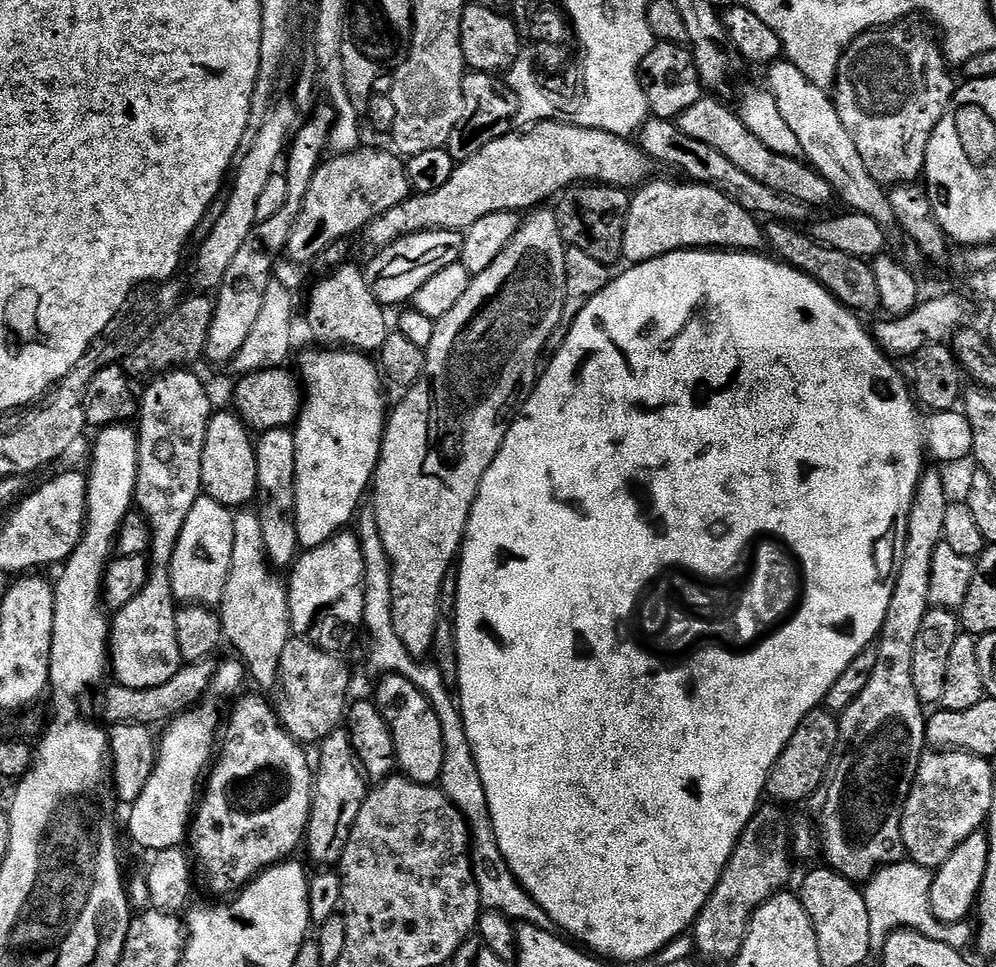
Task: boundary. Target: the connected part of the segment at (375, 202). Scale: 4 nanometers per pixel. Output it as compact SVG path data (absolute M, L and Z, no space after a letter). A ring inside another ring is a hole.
M361 146L355 152L345 152L333 155L321 163L320 169L314 174L310 182L310 190L306 190L306 198L294 218L294 226L290 230L290 238L286 249L286 256L296 264L311 265L316 256L327 250L332 243L345 238L352 238L355 232L363 233L378 214L392 210L402 201L408 199L408 170L405 161L395 151L379 152L376 148Z

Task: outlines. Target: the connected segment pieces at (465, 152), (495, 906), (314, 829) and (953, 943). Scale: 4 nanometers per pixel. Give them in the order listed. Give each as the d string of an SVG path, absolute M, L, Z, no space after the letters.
M469 71L462 82L462 114L458 117L458 126L450 130L450 138L446 145L450 158L462 161L474 158L478 150L484 149L494 138L502 138L513 131L516 119L517 101L503 79L490 72Z
M364 510L359 513L358 535L362 546L362 558L366 562L366 582L364 583L364 628L366 636L372 639L372 649L368 652L368 664L376 671L376 674L391 674L394 676L405 676L418 690L424 692L424 697L434 706L434 714L438 714L438 722L442 722L442 738L444 739L444 753L442 754L442 774L440 775L438 786L458 806L460 813L466 818L468 823L468 835L470 837L470 851L472 853L472 873L474 882L478 882L478 894L481 905L489 912L502 912L509 916L514 922L522 924L533 924L539 928L551 929L553 923L551 918L530 898L530 894L521 888L519 882L514 878L506 858L502 858L502 850L498 846L498 838L494 834L494 822L490 818L490 802L486 802L486 786L482 786L482 774L478 774L478 762L474 758L474 750L470 746L470 738L466 734L464 720L460 716L460 709L454 699L453 689L442 678L442 674L436 668L435 663L425 662L423 659L414 657L406 646L398 639L398 633L394 631L394 614L392 613L392 563L388 561L386 550L382 546L380 531L376 525L376 515L371 510Z
M337 730L324 737L318 745L320 761L314 764L312 786L312 809L308 819L306 849L316 866L336 866L346 850L346 842L354 830L354 818L362 810L362 802L368 797L370 781L360 766L360 759L347 731Z
M901 862L879 868L872 879L863 885L866 910L870 914L870 942L873 949L883 949L889 934L897 928L909 928L912 932L920 932L938 942L946 942L952 948L964 950L967 949L967 944L969 947L974 938L971 923L943 924L938 918L934 918L934 910L930 904L932 877L933 873L927 868L911 862Z

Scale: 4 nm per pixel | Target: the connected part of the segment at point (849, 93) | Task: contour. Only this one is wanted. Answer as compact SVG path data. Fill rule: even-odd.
M912 18L907 22L893 24L887 28L877 28L871 32L862 34L842 54L842 62L838 66L834 89L835 108L838 118L841 119L847 133L854 140L854 145L858 148L859 157L862 158L863 165L880 185L911 184L921 179L928 143L938 126L938 122L944 117L944 111L948 109L948 103L952 100L954 83L952 84L952 76L948 73L948 68L950 69L949 61L945 57L941 41L934 35L933 25L920 18Z

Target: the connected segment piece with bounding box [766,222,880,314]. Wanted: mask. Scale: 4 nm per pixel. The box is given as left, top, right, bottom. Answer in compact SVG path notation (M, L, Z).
M785 222L767 225L766 244L769 249L773 248L771 251L783 263L797 268L802 274L821 284L839 304L845 304L853 312L865 314L864 312L877 311L880 308L878 282L869 261L854 258L854 254L842 254L842 250L830 250L830 246L822 246L807 231Z

